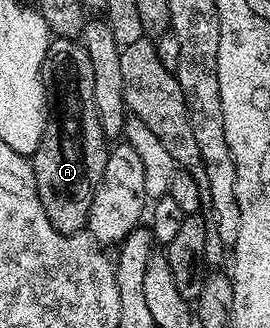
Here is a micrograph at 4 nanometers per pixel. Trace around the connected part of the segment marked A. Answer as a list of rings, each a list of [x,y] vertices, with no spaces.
[[[70,38],[49,40],[40,68],[48,118],[36,152],[31,154],[32,170],[50,223],[63,233],[79,233],[88,224],[90,203],[106,167],[109,142],[98,123],[94,107],[94,70],[83,44]]]

